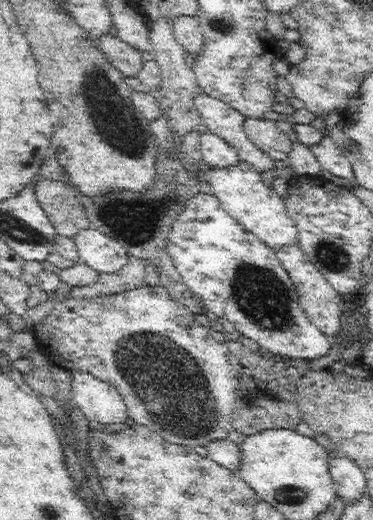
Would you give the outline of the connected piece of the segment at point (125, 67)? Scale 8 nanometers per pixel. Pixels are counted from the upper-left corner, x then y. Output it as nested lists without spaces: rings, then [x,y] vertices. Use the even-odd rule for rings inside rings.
[[[104,35],[98,47],[112,67],[116,67],[116,70],[120,71],[124,77],[134,77],[142,68],[141,52],[120,40],[116,35]]]

